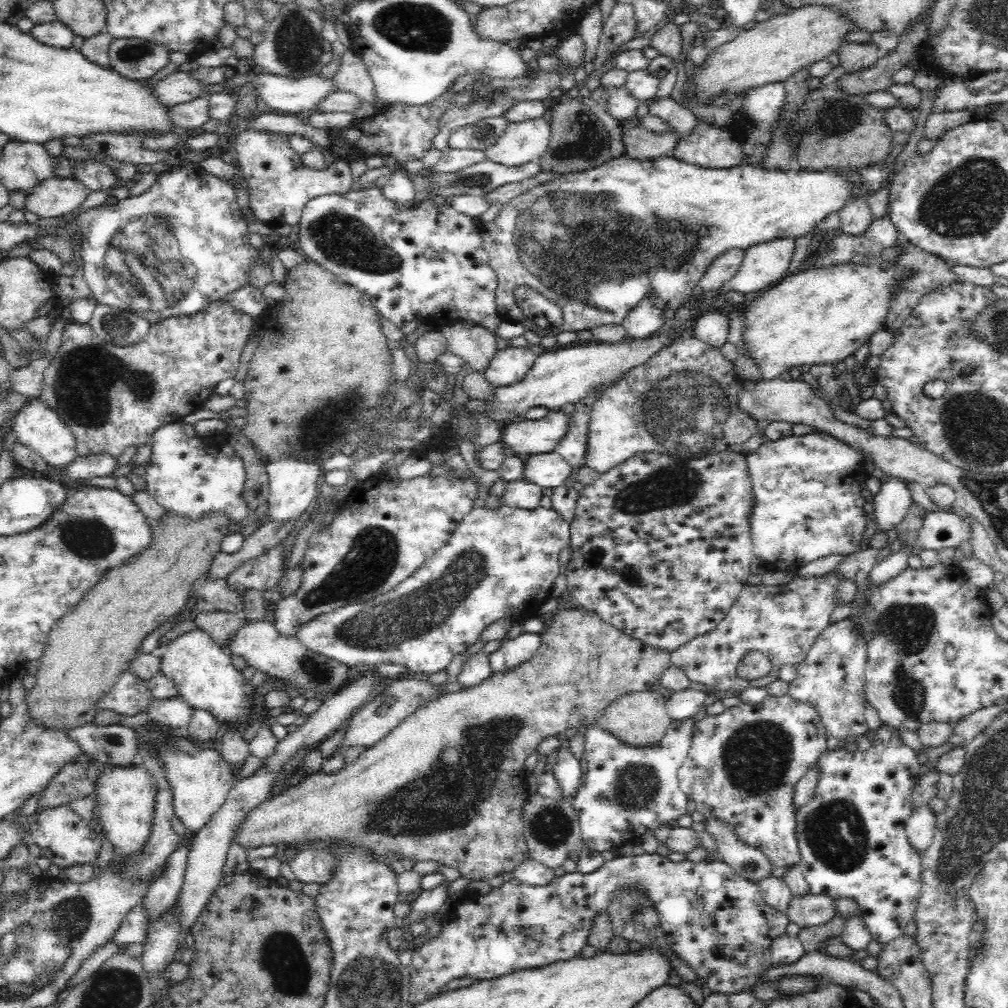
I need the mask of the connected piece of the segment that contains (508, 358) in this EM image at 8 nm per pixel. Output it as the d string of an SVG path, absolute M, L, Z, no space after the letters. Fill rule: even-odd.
M528 346L497 349L482 375L494 388L514 385L532 368L536 357Z

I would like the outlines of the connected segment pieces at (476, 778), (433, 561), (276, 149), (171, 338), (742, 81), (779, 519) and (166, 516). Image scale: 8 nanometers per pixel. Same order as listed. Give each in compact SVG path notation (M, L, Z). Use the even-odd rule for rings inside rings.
M576 607L571 611L557 612L541 633L541 645L539 649L523 664L516 669L506 673L494 673L491 678L484 680L481 684L460 689L453 693L439 695L436 699L430 700L420 706L400 724L396 725L383 736L375 745L369 747L368 752L363 752L354 764L345 765L336 773L316 772L307 775L296 783L296 788L290 788L282 792L280 796L266 799L246 814L242 823L234 830L234 836L230 838L230 845L238 843L242 849L258 848L258 846L276 845L278 842L302 843L312 846L312 840L347 840L356 846L367 846L381 858L396 856L399 858L410 858L410 860L438 861L444 866L452 866L460 871L466 879L489 880L494 876L501 876L504 872L513 870L522 864L526 859L530 859L530 851L522 826L522 816L508 816L508 814L522 814L522 806L527 801L526 798L514 798L518 788L524 782L524 761L536 752L537 746L548 736L556 736L559 732L568 728L585 728L594 725L597 718L620 696L635 692L650 691L651 686L660 681L661 675L673 665L668 651L660 650L656 647L646 646L638 639L612 626L611 623L604 622L594 612Z
M500 505L496 509L489 507L474 507L459 522L457 530L453 532L451 538L433 554L423 566L420 566L412 576L406 578L400 585L389 590L387 594L382 594L378 598L369 599L368 602L349 603L348 606L342 606L339 610L328 611L325 614L318 615L317 618L309 620L307 623L297 624L297 639L307 647L308 650L316 651L328 658L332 658L336 662L341 662L345 666L353 667L359 664L368 664L376 668L380 664L392 663L400 666L406 666L413 673L426 673L432 675L446 667L452 662L452 658L456 654L462 654L468 646L476 642L480 633L484 631L486 626L490 626L498 620L523 621L539 617L538 610L541 606L551 598L552 587L554 586L560 572L560 553L565 547L569 546L571 540L571 532L569 531L570 523L562 518L559 512L552 507L546 509L544 507L534 508L534 510L524 510L523 508L512 508L506 505Z
M249 129L241 132L236 138L235 148L235 165L242 171L242 178L247 184L250 211L252 211L252 216L260 222L275 226L289 224L293 227L299 222L303 208L310 200L318 196L340 195L351 191L353 179L348 162L340 159L335 160L328 169L310 169L304 166L300 161L300 155L290 147L286 135Z
M224 300L211 302L206 309L194 315L175 316L157 321L149 328L148 335L142 342L132 343L130 346L116 346L110 343L102 343L93 334L90 325L70 322L66 325L56 356L49 361L49 365L44 369L44 384L39 398L52 410L55 410L56 414L59 414L60 418L63 419L64 424L73 432L77 442L77 453L81 457L91 454L109 454L114 458L118 458L131 446L138 448L142 444L150 443L154 431L158 430L160 426L173 422L180 422L182 424L185 416L202 409L204 403L214 396L218 383L226 378L233 378L236 374L236 366L240 360L240 354L242 354L242 349L249 340L252 328L254 328L254 317L246 313L241 313Z
M808 5L779 13L766 21L757 22L752 29L741 31L734 40L714 48L706 60L706 68L702 66L692 80L694 94L698 94L700 100L706 100L708 96L716 96L726 90L738 94L770 82L783 82L794 73L839 53L840 47L846 44L846 36L852 31L852 21L848 16L841 16L838 8Z
M812 432L799 436L792 435L776 439L775 441L764 440L756 452L747 453L745 457L753 484L753 509L749 515L753 557L762 561L766 569L785 572L789 570L794 571L794 576L796 577L798 569L810 562L814 562L814 560L830 556L831 554L852 554L861 550L862 535L866 529L867 521L864 517L865 511L862 510L864 498L860 494L860 484L854 480L862 472L862 465L864 464L863 455L859 451L826 433Z
M166 510L158 520L151 521L152 536L149 548L145 549L140 554L136 554L136 556L133 557L131 561L128 561L127 564L118 566L116 569L112 569L107 574L104 574L104 577L101 577L99 582L79 601L79 605L77 605L71 613L66 614L58 621L52 627L52 630L49 630L49 637L43 648L44 652L39 658L40 670L38 670L38 673L35 676L36 682L34 683L33 689L29 691L25 697L30 720L41 728L61 730L75 729L77 726L92 723L92 718L94 718L94 714L98 711L99 697L102 697L103 694L106 694L108 690L112 689L116 680L125 671L129 671L132 660L139 655L140 642L143 641L143 638L147 637L156 626L162 625L168 618L171 618L185 608L187 601L191 599L192 593L194 593L194 584L209 572L212 562L214 562L214 558L218 556L218 553L222 552L221 543L228 534L232 533L230 526L233 522L234 520L231 520L225 512L212 512L212 514L202 514L202 516L198 516L198 518L188 518L186 516L178 516L177 514L170 513Z

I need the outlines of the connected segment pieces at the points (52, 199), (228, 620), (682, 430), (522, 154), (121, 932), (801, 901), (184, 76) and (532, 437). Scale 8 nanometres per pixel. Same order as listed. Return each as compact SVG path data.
M72 177L44 178L26 195L25 212L32 212L40 218L64 216L76 209L89 195L84 183Z
M205 610L196 615L195 625L208 634L225 649L232 634L246 621L245 614L229 614L224 611Z
M688 338L688 340L678 340L672 346L660 350L654 357L650 357L648 362L643 365L637 365L634 369L627 372L627 375L616 384L608 386L608 388L596 399L593 404L592 412L589 418L588 440L586 440L586 458L584 465L598 473L605 473L612 466L619 465L620 462L627 461L638 453L654 453L654 454L670 454L686 458L702 458L712 454L713 451L726 450L730 452L742 453L742 444L754 436L758 432L756 421L744 412L740 411L739 406L739 390L738 376L734 372L732 361L726 360L720 349L701 342L696 338Z
M544 118L510 122L505 132L485 148L484 158L504 166L520 166L534 159L542 159L551 136L551 127Z
M143 903L136 905L122 921L120 928L113 934L113 940L123 949L134 942L144 943L149 931L149 914Z
M802 894L802 896L792 896L786 914L789 922L798 924L801 928L808 926L818 926L834 918L836 907L834 899L823 894Z
M189 72L172 73L153 85L155 99L160 104L171 108L175 105L191 102L196 98L206 96L209 91L221 92L220 84L204 85L191 78Z
M550 411L544 418L540 420L530 420L522 418L521 420L512 420L500 427L500 445L508 450L509 454L542 454L549 453L555 450L555 446L562 440L564 434L567 433L568 415L562 411Z

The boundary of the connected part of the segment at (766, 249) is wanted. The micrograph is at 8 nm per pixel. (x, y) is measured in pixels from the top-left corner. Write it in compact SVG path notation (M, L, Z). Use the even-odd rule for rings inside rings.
M782 237L747 248L738 272L723 284L722 290L748 294L764 291L781 281L794 256L795 240Z

